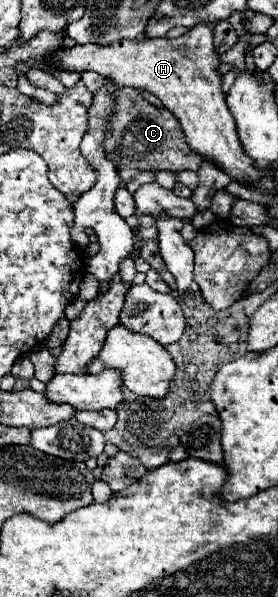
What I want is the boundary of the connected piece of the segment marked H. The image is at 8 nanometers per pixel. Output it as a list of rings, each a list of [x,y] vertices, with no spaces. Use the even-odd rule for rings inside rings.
[[[196,24],[182,38],[154,38],[146,40],[120,40],[108,46],[96,44],[76,44],[74,48],[62,48],[56,54],[56,66],[64,70],[94,70],[104,78],[116,82],[116,86],[144,88],[156,94],[162,104],[180,120],[186,140],[192,150],[204,158],[216,162],[224,168],[230,178],[246,184],[258,180],[262,174],[256,172],[252,160],[240,148],[236,134],[236,122],[224,102],[226,94],[222,92],[222,74],[220,74],[220,54],[214,46],[214,26]]]

